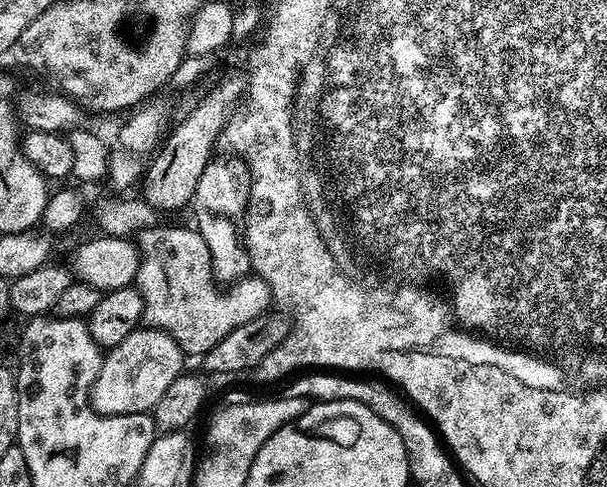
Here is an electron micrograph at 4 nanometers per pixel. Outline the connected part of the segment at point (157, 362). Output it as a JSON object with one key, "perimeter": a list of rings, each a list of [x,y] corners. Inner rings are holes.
{"perimeter":[[[136,329],[114,347],[104,352],[101,368],[89,388],[89,405],[98,415],[143,415],[152,412],[154,405],[163,397],[167,385],[183,374],[181,367],[187,362],[181,346],[165,331]]]}

